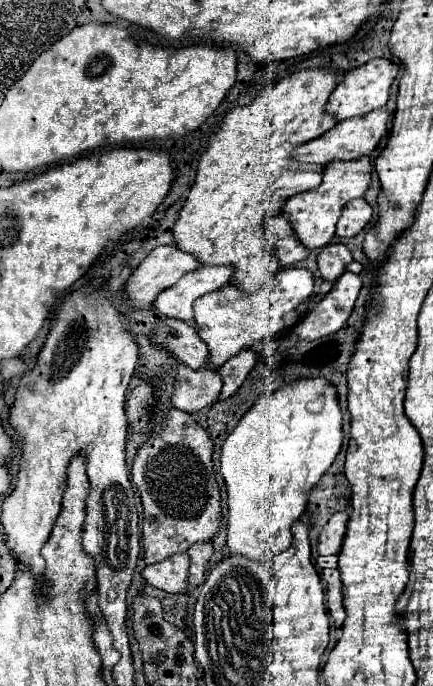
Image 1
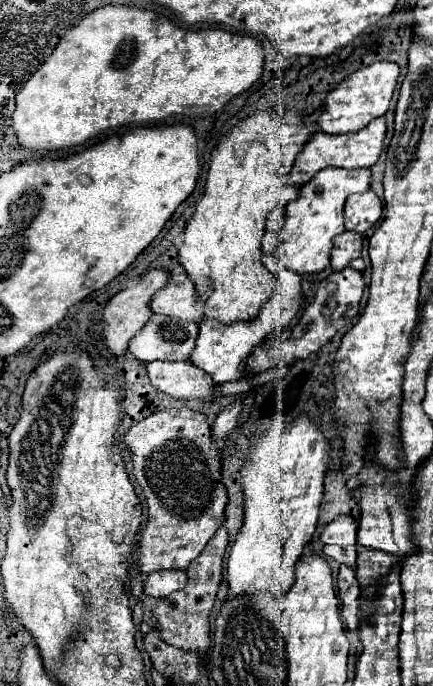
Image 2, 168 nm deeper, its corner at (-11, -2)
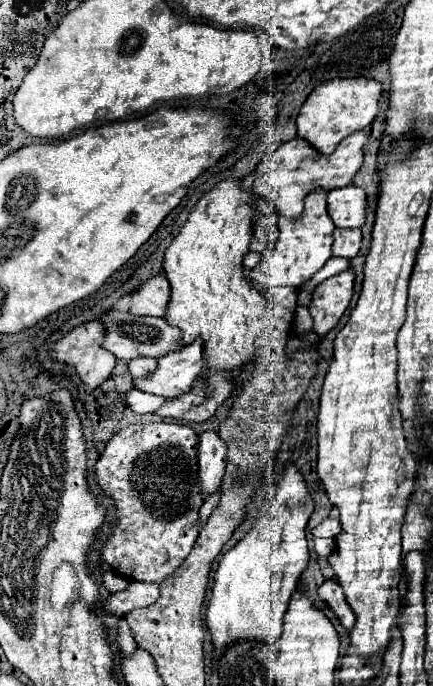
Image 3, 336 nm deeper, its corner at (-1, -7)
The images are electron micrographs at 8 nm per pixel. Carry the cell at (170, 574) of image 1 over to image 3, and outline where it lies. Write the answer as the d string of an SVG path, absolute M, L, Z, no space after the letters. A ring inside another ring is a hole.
M131 581L127 589L113 593L105 601L105 609L115 615L127 615L133 609L153 605L161 597L157 583L145 583L145 581Z

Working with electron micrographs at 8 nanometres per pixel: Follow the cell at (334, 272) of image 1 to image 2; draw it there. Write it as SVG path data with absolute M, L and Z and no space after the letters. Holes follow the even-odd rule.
M345 230L335 238L333 246L333 256L331 256L331 266L333 270L343 270L351 260L361 258L363 250L363 236Z

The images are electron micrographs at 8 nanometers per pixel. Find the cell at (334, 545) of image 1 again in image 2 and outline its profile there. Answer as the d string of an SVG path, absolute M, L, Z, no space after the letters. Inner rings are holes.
M337 516L331 524L325 526L325 530L321 532L321 540L323 544L353 544L357 540L357 520L353 516Z

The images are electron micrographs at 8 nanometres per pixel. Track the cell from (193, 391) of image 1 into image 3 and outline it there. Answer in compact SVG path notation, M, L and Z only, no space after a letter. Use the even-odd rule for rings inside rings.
M133 359L133 363L129 363L129 371L131 371L133 379L145 379L145 377L153 375L155 369L157 369L155 359Z

